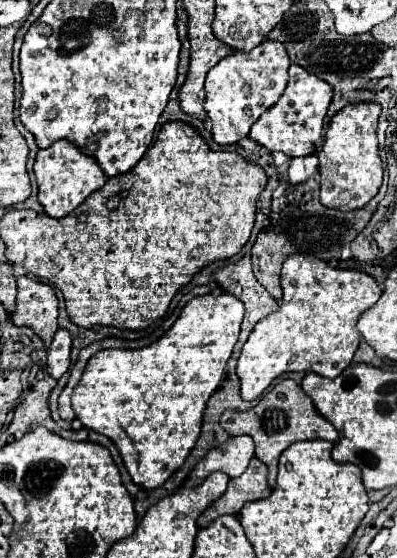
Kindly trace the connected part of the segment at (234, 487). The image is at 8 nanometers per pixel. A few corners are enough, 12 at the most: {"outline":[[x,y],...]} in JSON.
{"outline":[[253,457],[245,473],[199,515],[197,525],[237,515],[269,497],[267,465]]}

